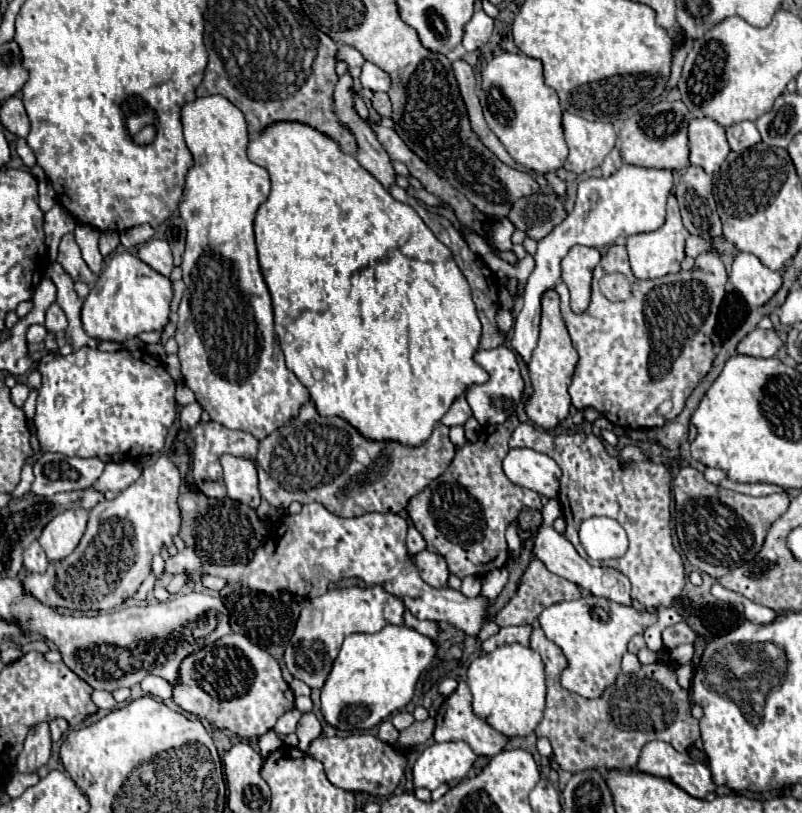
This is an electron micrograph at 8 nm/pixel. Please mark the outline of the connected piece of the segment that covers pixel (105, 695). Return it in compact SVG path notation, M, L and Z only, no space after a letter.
M94 690L92 692L92 700L94 700L94 704L98 708L106 708L106 710L114 710L118 706L114 696L110 692L104 692L104 690Z

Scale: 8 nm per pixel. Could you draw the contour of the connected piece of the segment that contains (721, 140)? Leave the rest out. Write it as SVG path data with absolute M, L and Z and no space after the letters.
M694 118L688 124L690 138L690 164L702 166L708 174L714 174L726 160L730 146L724 136L724 128L712 118Z

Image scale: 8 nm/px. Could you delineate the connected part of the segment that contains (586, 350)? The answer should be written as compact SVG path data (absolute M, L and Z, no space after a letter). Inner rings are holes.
M612 244L594 268L592 300L586 312L574 313L567 306L566 285L557 284L561 314L580 356L568 388L572 404L578 410L596 408L612 424L632 430L656 430L676 418L686 398L712 368L714 346L710 336L716 326L718 308L726 296L726 282L726 268L716 248L702 252L690 272L664 278L662 284L662 278L634 278L626 246ZM608 272L622 272L632 282L632 298L610 302L600 294L598 280Z

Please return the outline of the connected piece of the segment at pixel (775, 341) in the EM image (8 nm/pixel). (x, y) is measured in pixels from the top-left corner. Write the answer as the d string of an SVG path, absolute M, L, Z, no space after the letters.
M752 330L742 342L738 344L738 354L750 354L754 358L774 358L778 348L782 346L780 338L774 330Z

